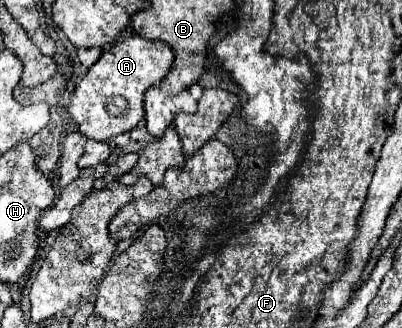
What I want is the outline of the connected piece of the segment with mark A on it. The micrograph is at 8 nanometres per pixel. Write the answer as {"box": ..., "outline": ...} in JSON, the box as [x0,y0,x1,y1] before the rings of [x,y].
{"box":[69,35,173,141],"outline":[[[131,35],[113,49],[105,51],[93,67],[89,67],[83,81],[75,87],[71,95],[69,115],[79,125],[79,131],[89,139],[109,141],[119,133],[131,131],[145,115],[143,93],[157,81],[161,81],[173,65],[173,51],[163,41],[143,39],[141,35]]]}

